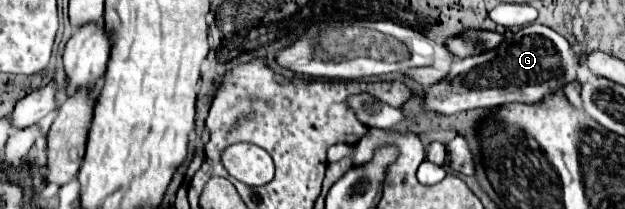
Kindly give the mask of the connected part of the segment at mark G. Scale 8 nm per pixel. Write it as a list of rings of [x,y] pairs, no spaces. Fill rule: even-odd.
[[[532,22],[516,34],[508,34],[498,48],[454,62],[446,80],[424,88],[424,110],[458,114],[470,108],[492,108],[512,102],[536,104],[544,96],[562,92],[566,84],[576,82],[578,68],[578,56],[568,40],[552,28]]]

